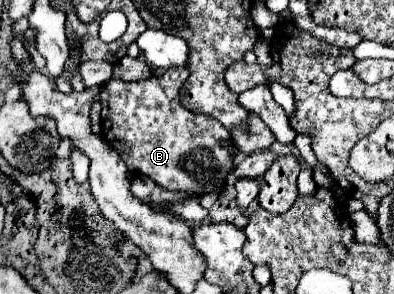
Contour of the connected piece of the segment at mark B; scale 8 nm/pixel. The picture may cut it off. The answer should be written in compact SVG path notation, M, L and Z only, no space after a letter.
M170 68L162 76L152 76L142 82L124 82L124 80L108 80L100 92L102 102L102 136L116 146L122 142L120 156L126 162L128 170L154 180L160 188L172 192L190 192L196 198L206 194L222 194L226 188L226 180L234 170L234 156L224 148L230 142L230 132L222 128L218 120L206 114L196 114L186 110L180 104L180 88L188 80L188 68Z

